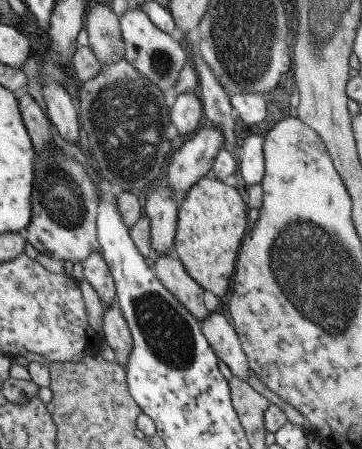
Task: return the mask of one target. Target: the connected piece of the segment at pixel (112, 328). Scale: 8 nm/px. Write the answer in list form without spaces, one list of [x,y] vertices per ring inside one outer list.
[[[112,301],[111,306],[102,310],[102,340],[112,349],[115,361],[124,369],[130,350],[132,338],[119,307]]]

